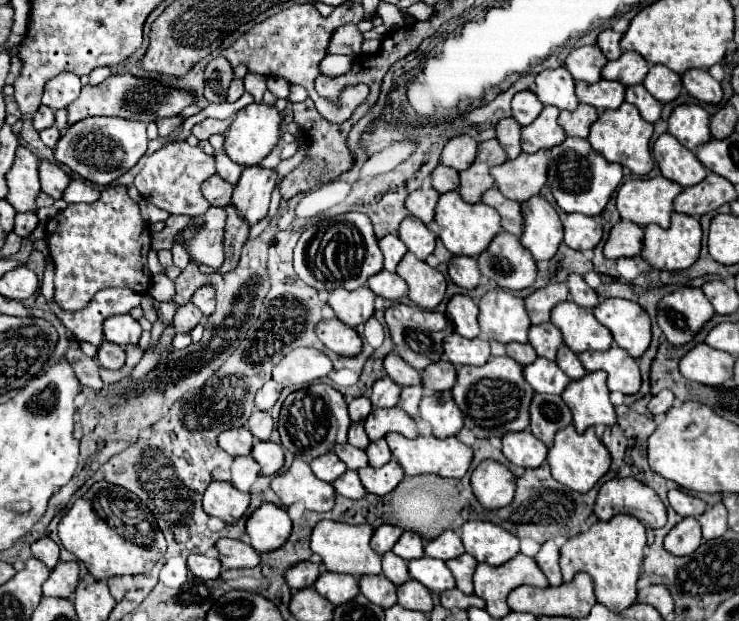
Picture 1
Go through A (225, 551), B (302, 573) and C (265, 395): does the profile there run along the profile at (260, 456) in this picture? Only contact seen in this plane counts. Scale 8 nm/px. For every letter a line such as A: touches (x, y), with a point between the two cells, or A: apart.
A: apart
B: apart
C: apart

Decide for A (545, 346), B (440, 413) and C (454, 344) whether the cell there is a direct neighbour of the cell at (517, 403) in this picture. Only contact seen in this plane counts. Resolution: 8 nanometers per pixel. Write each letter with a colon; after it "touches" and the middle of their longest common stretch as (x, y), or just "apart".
A: apart
B: touches (458, 407)
C: touches (475, 365)

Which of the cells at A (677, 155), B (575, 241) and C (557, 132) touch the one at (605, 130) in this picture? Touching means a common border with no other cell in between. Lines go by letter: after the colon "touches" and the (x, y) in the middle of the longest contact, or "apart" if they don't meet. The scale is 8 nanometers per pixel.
A: touches (651, 155)
B: apart
C: apart

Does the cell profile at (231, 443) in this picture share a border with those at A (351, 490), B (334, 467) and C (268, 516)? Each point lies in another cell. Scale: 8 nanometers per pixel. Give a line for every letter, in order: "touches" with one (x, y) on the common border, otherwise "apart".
A: apart
B: apart
C: apart

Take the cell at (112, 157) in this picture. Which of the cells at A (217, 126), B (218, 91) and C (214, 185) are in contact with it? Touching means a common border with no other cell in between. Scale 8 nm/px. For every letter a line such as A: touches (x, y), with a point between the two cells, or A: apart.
A: apart
B: apart
C: apart

